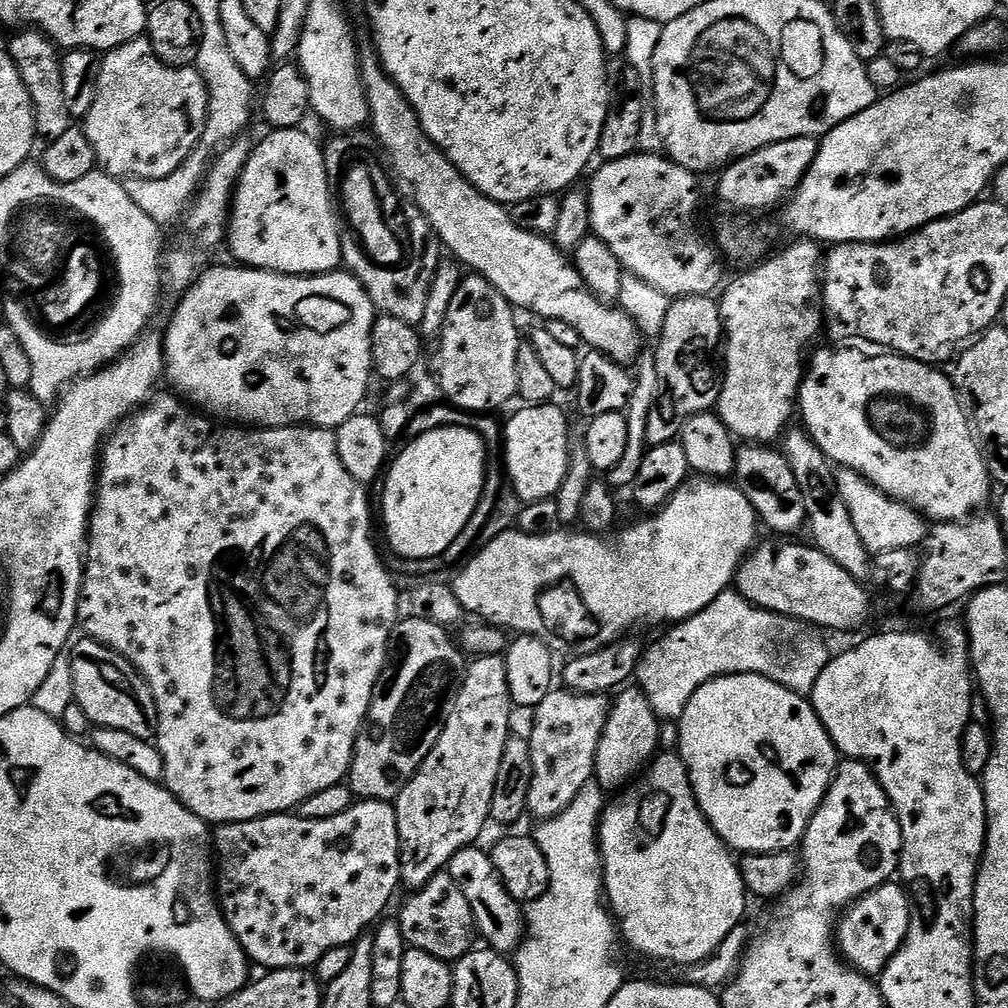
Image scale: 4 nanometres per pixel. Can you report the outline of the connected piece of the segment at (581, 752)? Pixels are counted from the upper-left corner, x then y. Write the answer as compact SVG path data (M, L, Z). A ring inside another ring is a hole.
M553 690L542 698L542 702L536 709L532 720L532 732L528 736L530 754L534 762L534 776L530 778L530 790L528 791L528 812L536 815L537 821L549 820L566 810L574 798L578 798L578 790L586 786L593 779L596 770L596 755L598 754L598 742L602 738L602 730L608 721L610 700L607 695L587 696L581 692L567 690Z

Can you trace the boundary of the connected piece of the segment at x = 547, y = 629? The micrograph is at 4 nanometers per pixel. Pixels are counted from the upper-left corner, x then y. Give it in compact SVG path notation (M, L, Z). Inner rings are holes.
M689 478L685 480L684 485L668 499L667 504L663 508L659 509L655 514L645 516L648 516L645 520L640 520L637 524L632 524L629 528L622 529L617 536L612 536L613 534L593 534L588 530L583 530L584 532L557 530L547 532L541 536L531 536L519 530L502 534L498 538L488 541L488 545L485 548L475 553L459 569L461 572L456 576L456 589L454 589L456 600L465 613L473 612L476 615L473 617L479 618L481 621L487 622L501 630L513 628L513 633L516 634L539 636L547 638L549 641L561 640L569 648L569 653L585 656L591 652L598 651L605 644L615 644L617 640L627 637L631 633L628 631L635 624L642 623L643 620L649 620L652 624L660 624L665 620L665 625L671 626L679 624L681 620L689 620L692 615L696 615L704 607L710 606L720 594L729 591L733 587L736 571L739 570L744 557L752 551L758 540L758 535L756 536L758 517L756 511L750 506L746 494L740 491L735 483L721 482L716 478Z

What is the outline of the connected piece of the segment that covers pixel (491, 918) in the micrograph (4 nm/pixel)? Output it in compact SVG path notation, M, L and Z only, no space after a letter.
M480 846L463 848L450 858L446 872L454 878L458 890L466 894L466 902L470 902L479 939L494 952L515 953L526 936L526 916L518 901L506 890L491 855Z

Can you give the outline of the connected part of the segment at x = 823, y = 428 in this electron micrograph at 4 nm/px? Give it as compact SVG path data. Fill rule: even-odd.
M836 346L840 348L824 348L821 352L811 353L810 367L804 373L804 380L800 384L798 397L798 416L803 427L812 436L820 449L827 454L833 465L849 468L858 474L862 474L874 487L882 490L888 496L901 500L904 504L910 504L921 516L932 522L947 522L949 520L962 520L973 514L979 513L985 507L988 495L994 489L992 475L988 473L988 467L984 461L984 451L980 448L972 421L968 419L968 413L960 396L956 392L956 385L947 375L944 376L939 367L924 364L921 360L911 360L908 356L899 354L876 354L880 356L867 356L859 352L856 346Z

